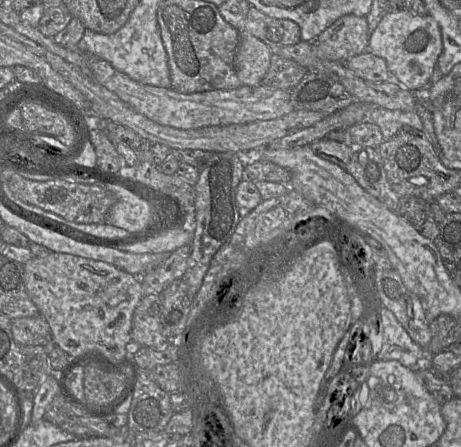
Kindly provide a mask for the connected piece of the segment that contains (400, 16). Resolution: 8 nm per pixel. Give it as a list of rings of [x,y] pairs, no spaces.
[[[408,10],[386,12],[369,37],[367,51],[383,58],[394,81],[410,91],[428,87],[443,49],[438,23],[429,14],[417,15]]]

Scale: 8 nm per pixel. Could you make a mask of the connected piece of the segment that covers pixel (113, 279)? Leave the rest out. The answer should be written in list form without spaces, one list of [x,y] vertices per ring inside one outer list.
[[[51,252],[24,264],[24,283],[50,327],[51,338],[70,357],[98,351],[118,361],[131,354],[133,313],[143,298],[140,276],[103,261]]]

